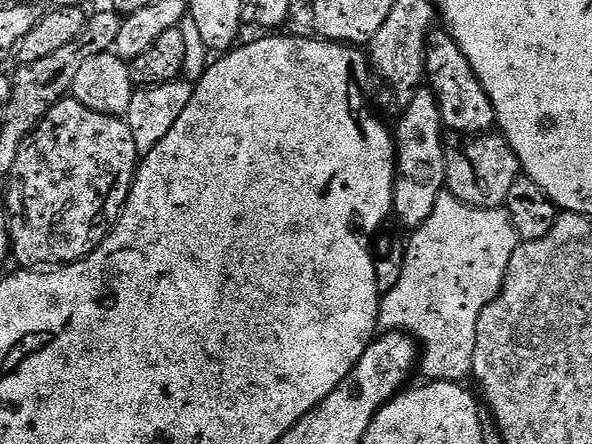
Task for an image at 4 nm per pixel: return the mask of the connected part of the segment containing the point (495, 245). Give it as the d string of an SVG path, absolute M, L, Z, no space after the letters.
M445 190L440 194L435 202L434 212L430 214L429 220L411 233L410 242L405 245L406 254L404 268L400 279L396 282L396 287L384 294L380 299L379 316L377 320L377 329L381 333L406 333L412 337L420 349L420 370L427 375L429 381L438 382L459 382L465 381L472 373L474 347L477 344L477 324L478 316L488 307L493 300L500 294L504 286L506 268L509 267L510 258L513 256L520 243L520 237L513 226L512 218L507 211L499 210L476 210L464 202L457 200L453 194Z

